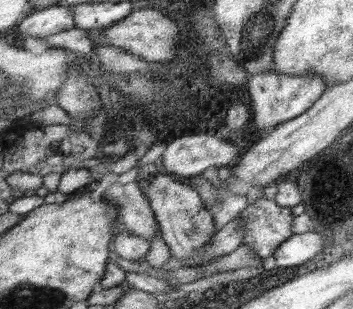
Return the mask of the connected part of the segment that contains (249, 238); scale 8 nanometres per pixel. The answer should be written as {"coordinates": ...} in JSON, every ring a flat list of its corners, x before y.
{"coordinates":[[266,197,249,204,237,218,241,218,241,226,245,226,242,245,256,250,255,255,263,261,293,236,295,217,291,208]]}

